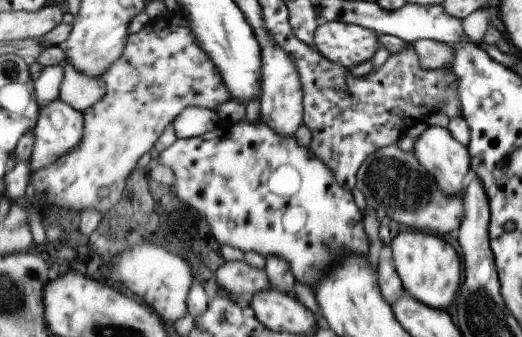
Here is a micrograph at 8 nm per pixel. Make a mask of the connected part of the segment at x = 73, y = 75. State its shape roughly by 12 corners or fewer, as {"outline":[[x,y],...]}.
{"outline":[[66,58],[59,98],[85,113],[105,98],[102,78],[81,74]]}

